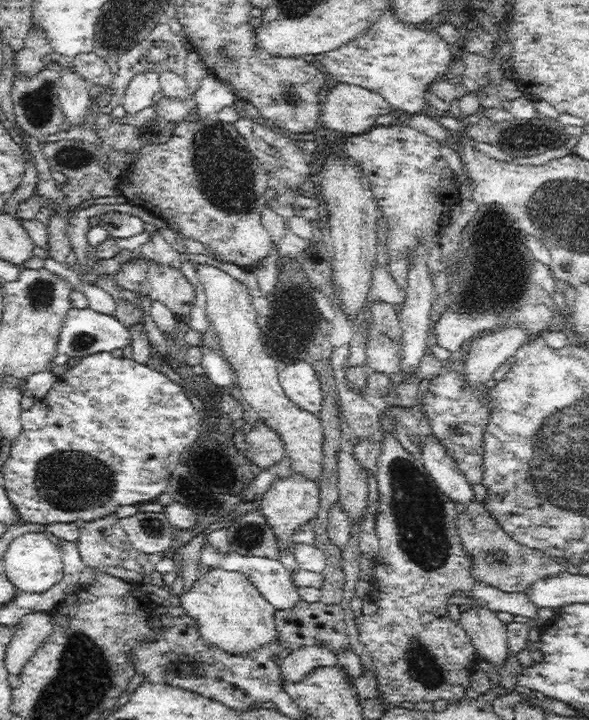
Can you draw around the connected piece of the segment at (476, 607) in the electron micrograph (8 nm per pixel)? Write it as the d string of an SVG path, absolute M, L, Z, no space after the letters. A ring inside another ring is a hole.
M460 604L459 610L461 611L461 617L458 621L471 638L480 658L500 671L508 659L507 625L500 621L496 611L484 608L479 604Z

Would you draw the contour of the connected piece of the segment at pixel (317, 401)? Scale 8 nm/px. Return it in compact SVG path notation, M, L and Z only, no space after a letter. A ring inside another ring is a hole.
M306 360L288 364L279 372L279 381L286 396L301 409L316 415L323 403L321 382Z

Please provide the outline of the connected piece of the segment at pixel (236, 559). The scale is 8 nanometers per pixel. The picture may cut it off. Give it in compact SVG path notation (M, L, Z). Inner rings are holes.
M206 542L202 546L200 565L212 566L214 569L220 567L227 571L244 573L250 579L250 582L262 593L262 596L277 610L294 608L301 600L300 593L296 591L297 586L293 583L290 573L284 568L279 559L242 556L233 551L222 554L221 552L215 552L211 544Z

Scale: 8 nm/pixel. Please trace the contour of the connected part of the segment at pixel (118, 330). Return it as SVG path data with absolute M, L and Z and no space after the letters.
M72 308L69 310L59 336L58 355L66 355L69 359L84 359L92 354L111 352L116 349L124 349L132 343L128 327L122 325L113 315L102 314L93 309Z

